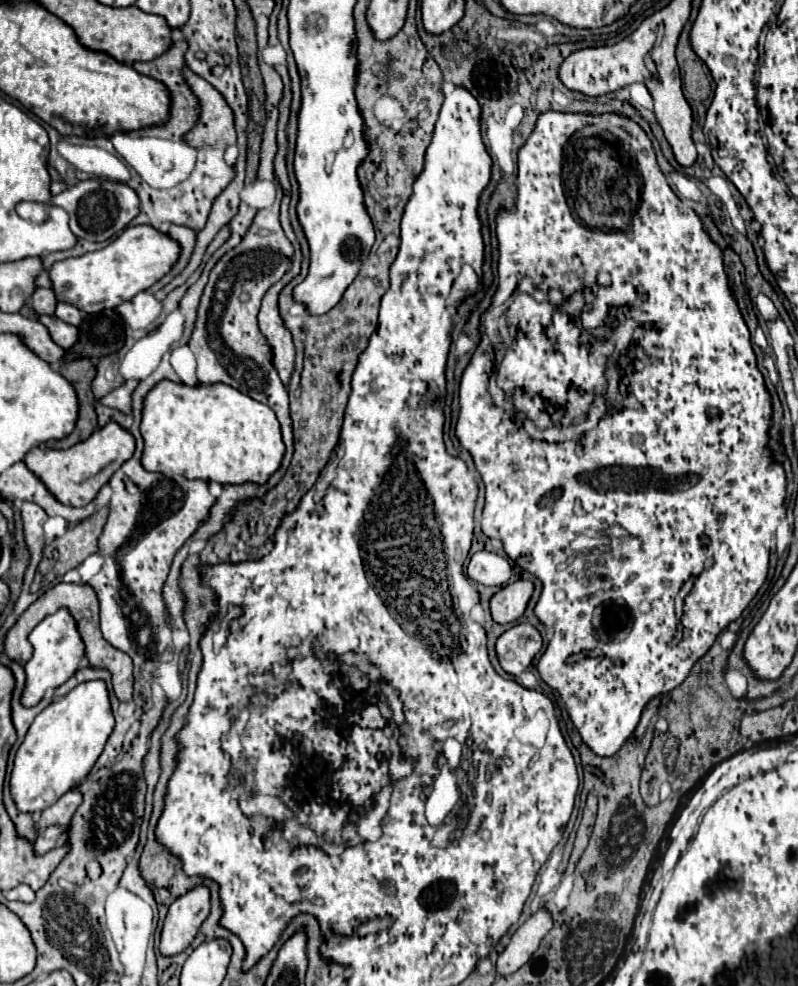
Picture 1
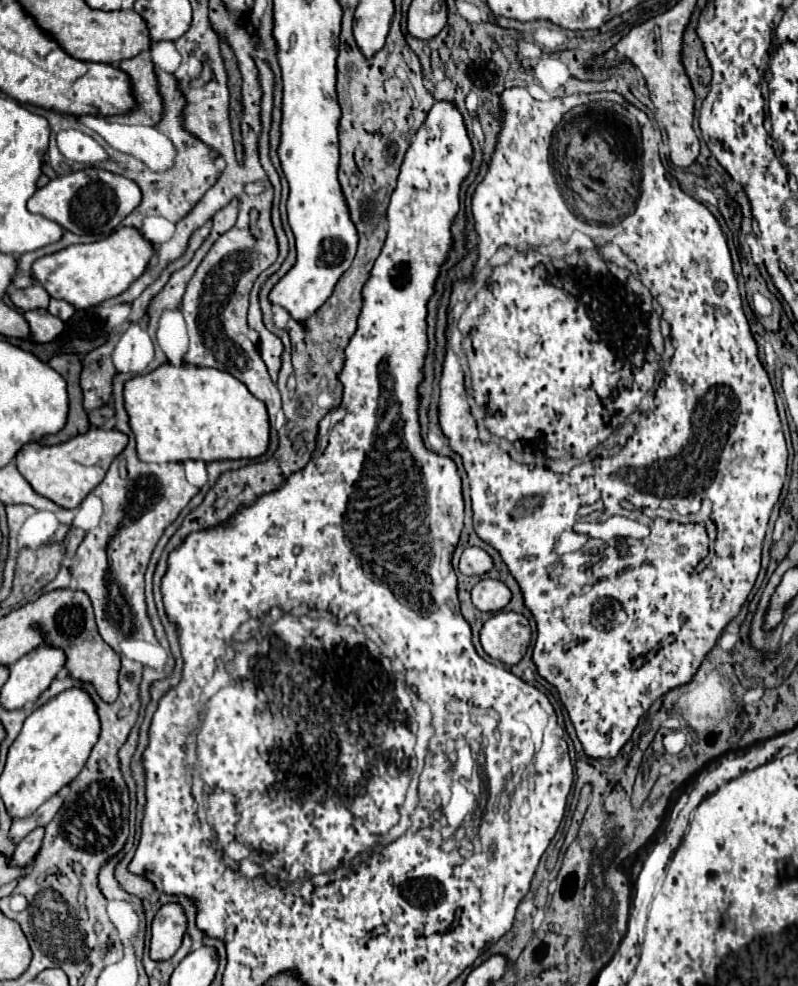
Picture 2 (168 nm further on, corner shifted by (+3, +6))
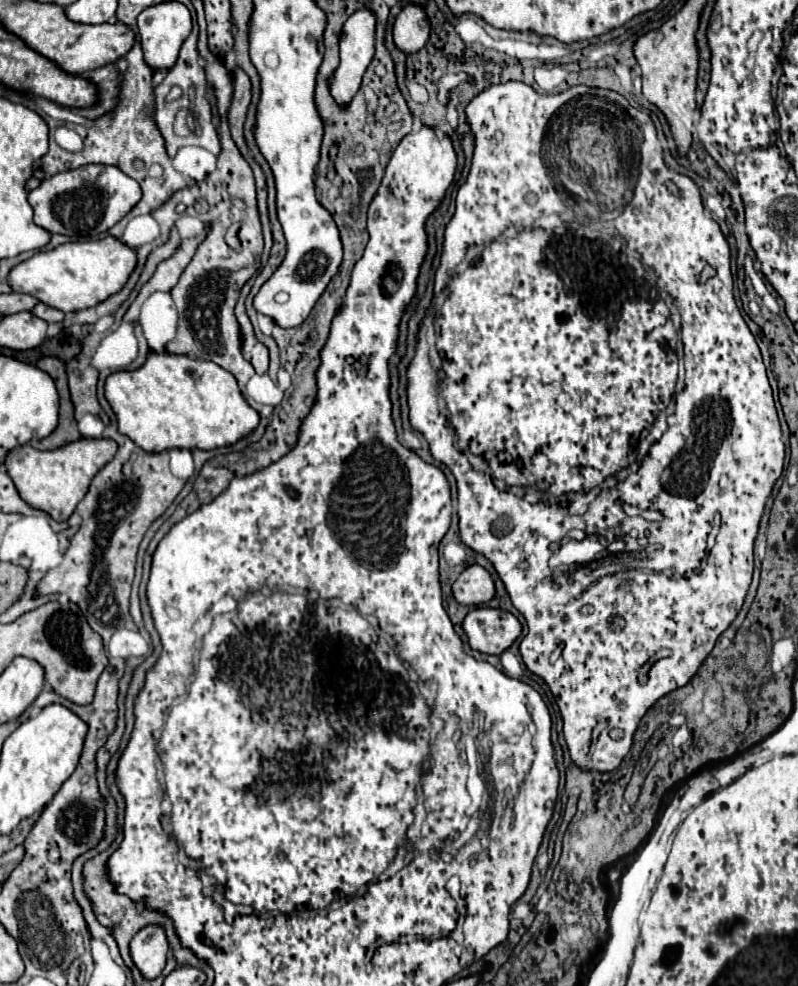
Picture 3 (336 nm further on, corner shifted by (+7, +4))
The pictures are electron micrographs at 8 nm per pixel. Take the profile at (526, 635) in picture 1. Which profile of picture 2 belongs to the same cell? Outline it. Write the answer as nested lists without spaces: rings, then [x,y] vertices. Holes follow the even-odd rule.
[[[499,611],[483,623],[479,637],[483,651],[491,659],[497,659],[505,665],[515,665],[523,659],[529,647],[531,627],[523,615]]]

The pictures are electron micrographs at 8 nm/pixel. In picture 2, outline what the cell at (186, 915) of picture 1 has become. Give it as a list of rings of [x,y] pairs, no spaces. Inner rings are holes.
[[[177,903],[163,905],[151,923],[149,957],[153,961],[171,959],[173,953],[181,945],[185,929],[187,929],[187,923],[185,923],[181,905],[177,905]]]

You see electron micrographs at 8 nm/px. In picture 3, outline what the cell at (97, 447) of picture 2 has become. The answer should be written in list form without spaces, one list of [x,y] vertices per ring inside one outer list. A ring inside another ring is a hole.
[[[103,437],[79,439],[51,451],[39,451],[33,449],[31,445],[21,445],[9,451],[5,459],[5,467],[19,495],[31,507],[43,509],[55,521],[67,521],[75,511],[77,503],[85,497],[85,491],[89,491],[89,483],[93,481],[93,475],[97,475],[97,471],[105,467],[105,463],[109,463],[109,459],[113,459],[115,453],[117,453],[117,443],[113,443],[113,439],[103,439]]]

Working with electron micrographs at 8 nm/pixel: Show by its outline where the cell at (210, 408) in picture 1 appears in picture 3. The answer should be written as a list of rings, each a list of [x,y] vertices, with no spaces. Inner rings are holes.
[[[151,353],[137,371],[117,371],[107,377],[105,397],[113,407],[119,431],[145,451],[201,449],[235,445],[257,425],[259,415],[245,401],[235,377],[213,361]]]

